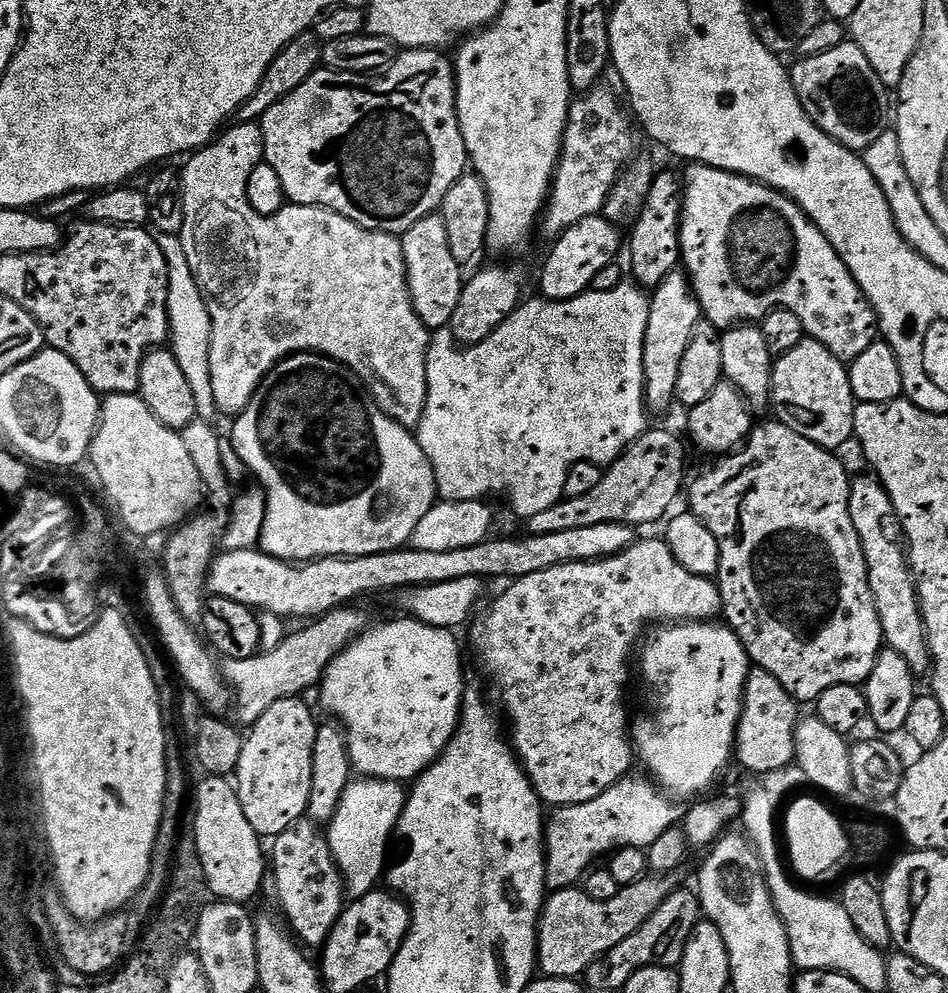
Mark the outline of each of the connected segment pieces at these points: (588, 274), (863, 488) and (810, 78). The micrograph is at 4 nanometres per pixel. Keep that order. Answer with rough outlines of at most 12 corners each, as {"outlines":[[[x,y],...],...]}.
{"outlines":[[[591,216],[555,237],[539,295],[569,300],[621,255],[620,231]],[[875,475],[851,481],[884,644],[930,668],[900,517]],[[858,45],[797,61],[792,88],[860,154],[889,131],[890,89]]]}

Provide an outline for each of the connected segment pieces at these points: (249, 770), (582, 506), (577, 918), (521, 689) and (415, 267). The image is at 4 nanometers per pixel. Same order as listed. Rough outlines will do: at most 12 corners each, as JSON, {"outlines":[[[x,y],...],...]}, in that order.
{"outlines":[[[274,702],[234,773],[246,822],[275,838],[305,819],[318,720]],[[645,431],[598,486],[527,517],[527,535],[663,521],[684,444]],[[648,874],[598,902],[552,892],[536,930],[545,977],[583,977],[671,892]],[[667,543],[511,581],[476,652],[545,805],[633,771],[647,624],[715,621]],[[433,214],[403,233],[408,292],[429,330],[449,327],[465,281]]]}

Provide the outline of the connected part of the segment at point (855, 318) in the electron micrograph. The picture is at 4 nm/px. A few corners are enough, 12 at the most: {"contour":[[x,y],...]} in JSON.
{"contour":[[682,172],[680,258],[703,319],[773,310],[851,362],[864,291],[791,198]]}

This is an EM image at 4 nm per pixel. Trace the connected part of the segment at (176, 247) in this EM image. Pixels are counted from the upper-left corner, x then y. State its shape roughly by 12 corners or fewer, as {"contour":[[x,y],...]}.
{"contour":[[179,236],[168,264],[170,351],[197,413],[213,415],[210,314]]}

